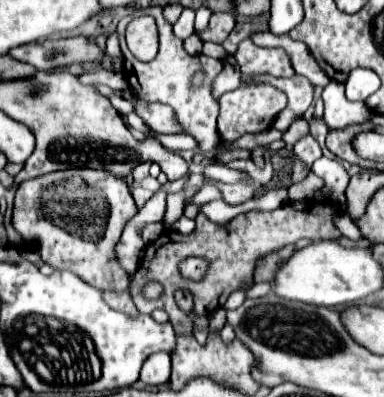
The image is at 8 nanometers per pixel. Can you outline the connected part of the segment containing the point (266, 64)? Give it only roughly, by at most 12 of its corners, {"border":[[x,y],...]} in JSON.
{"border":[[240,41],[236,63],[242,79],[252,73],[294,76],[284,49]]}

